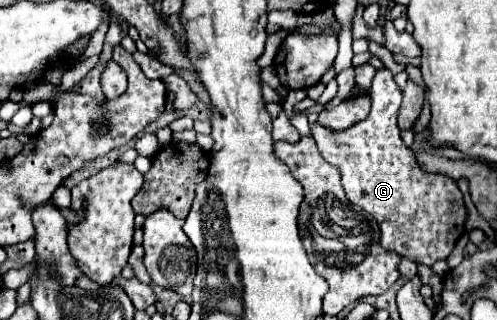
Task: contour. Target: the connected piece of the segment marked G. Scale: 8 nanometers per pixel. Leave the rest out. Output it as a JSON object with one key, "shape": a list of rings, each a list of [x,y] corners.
{"shape":[[[387,68],[377,70],[369,96],[371,112],[363,122],[339,132],[315,122],[311,124],[313,140],[323,160],[341,172],[341,184],[349,202],[377,220],[381,246],[415,264],[433,266],[451,254],[457,238],[465,230],[467,212],[463,194],[451,178],[423,172],[413,158],[413,150],[403,144],[397,128],[401,90]]]}

